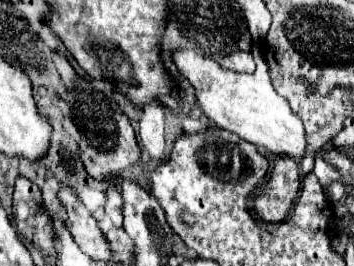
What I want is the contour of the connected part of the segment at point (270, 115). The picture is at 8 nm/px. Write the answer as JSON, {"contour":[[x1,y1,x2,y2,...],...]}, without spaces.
{"contour":[[255,36,258,46,252,51,252,55,257,67,253,74,229,72,229,70,221,68,215,60,209,60,209,58,197,54,195,50,175,50,173,60,175,60,177,68,195,86,201,110,219,128,237,134,239,138,263,148,265,152,269,152,273,156,291,156,301,162,303,156,307,154,307,134,305,134,305,128,303,128,303,122,299,120,299,116,295,116,295,112,291,112,291,106,287,104,287,100,283,100,271,84,268,65,260,46,264,37]]}

